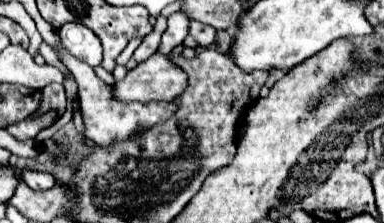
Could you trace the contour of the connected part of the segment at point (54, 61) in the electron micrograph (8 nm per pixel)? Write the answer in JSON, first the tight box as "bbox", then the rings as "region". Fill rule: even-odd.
{"bbox":[39,42,73,78],"region":[[[45,42],[41,44],[39,53],[44,57],[47,64],[59,68],[66,77],[73,78],[69,70],[67,70],[67,67],[58,59],[55,51]]]}

